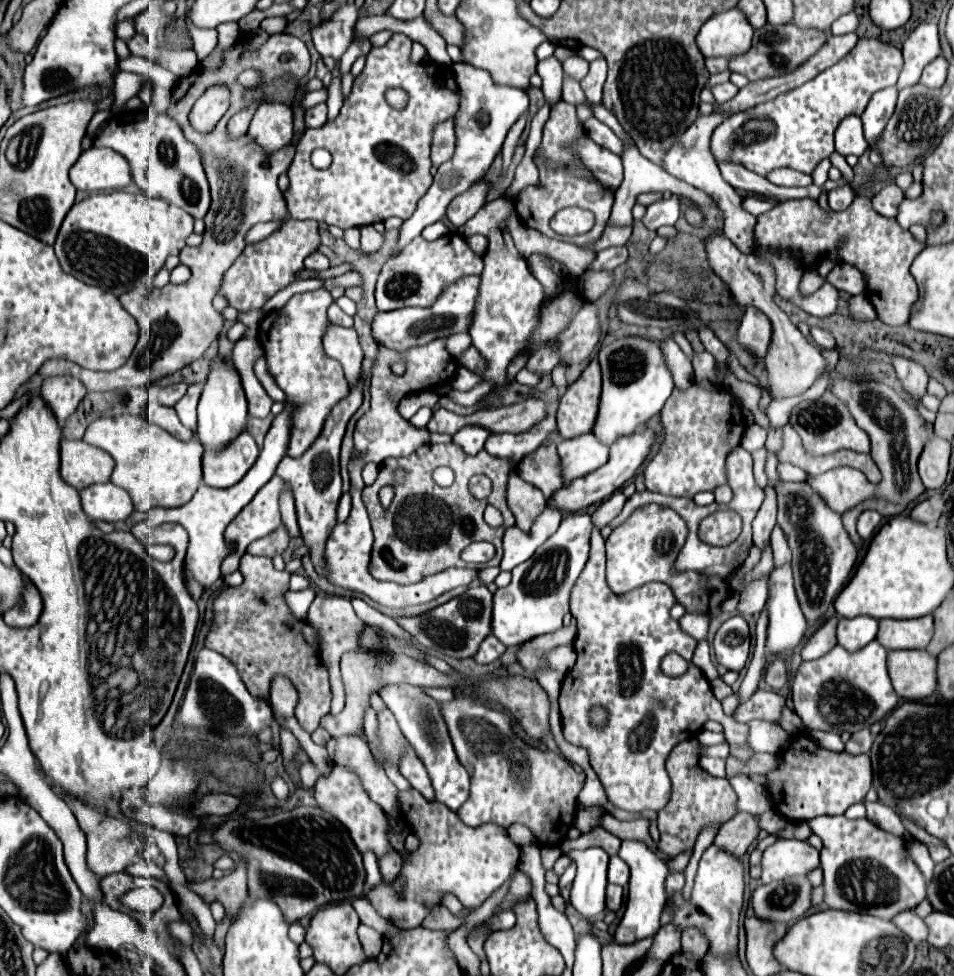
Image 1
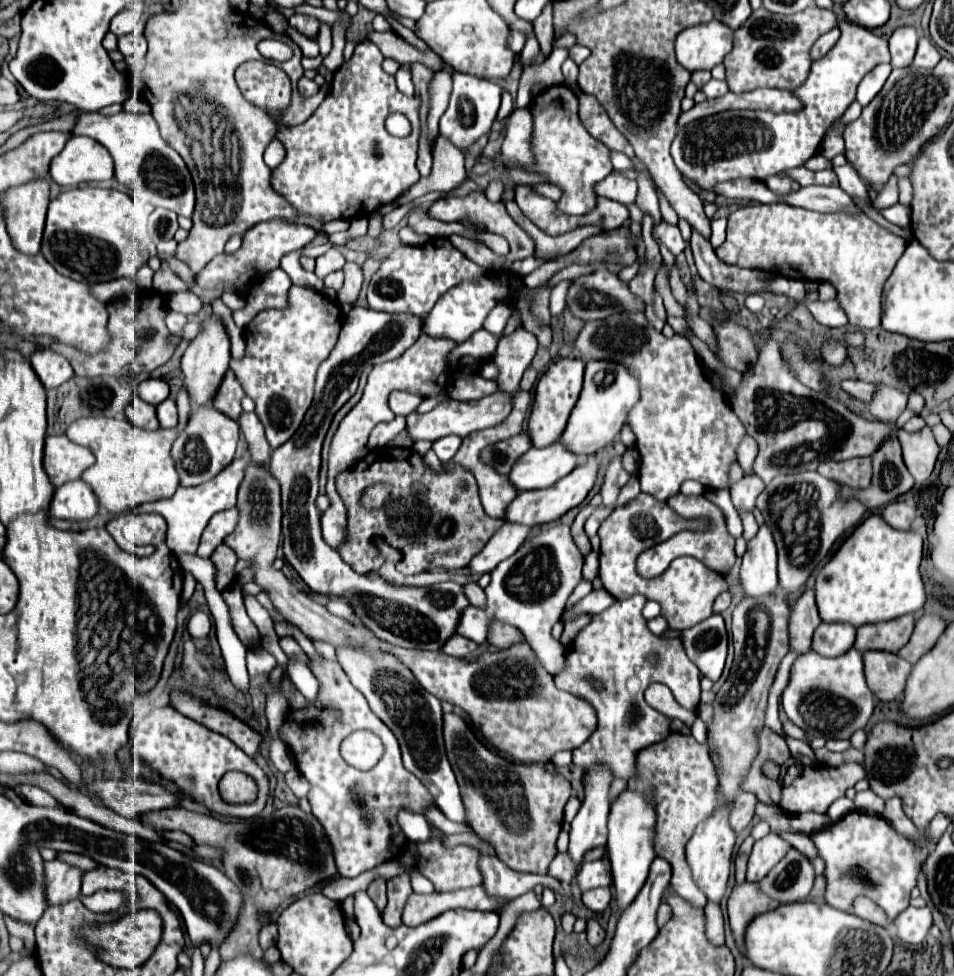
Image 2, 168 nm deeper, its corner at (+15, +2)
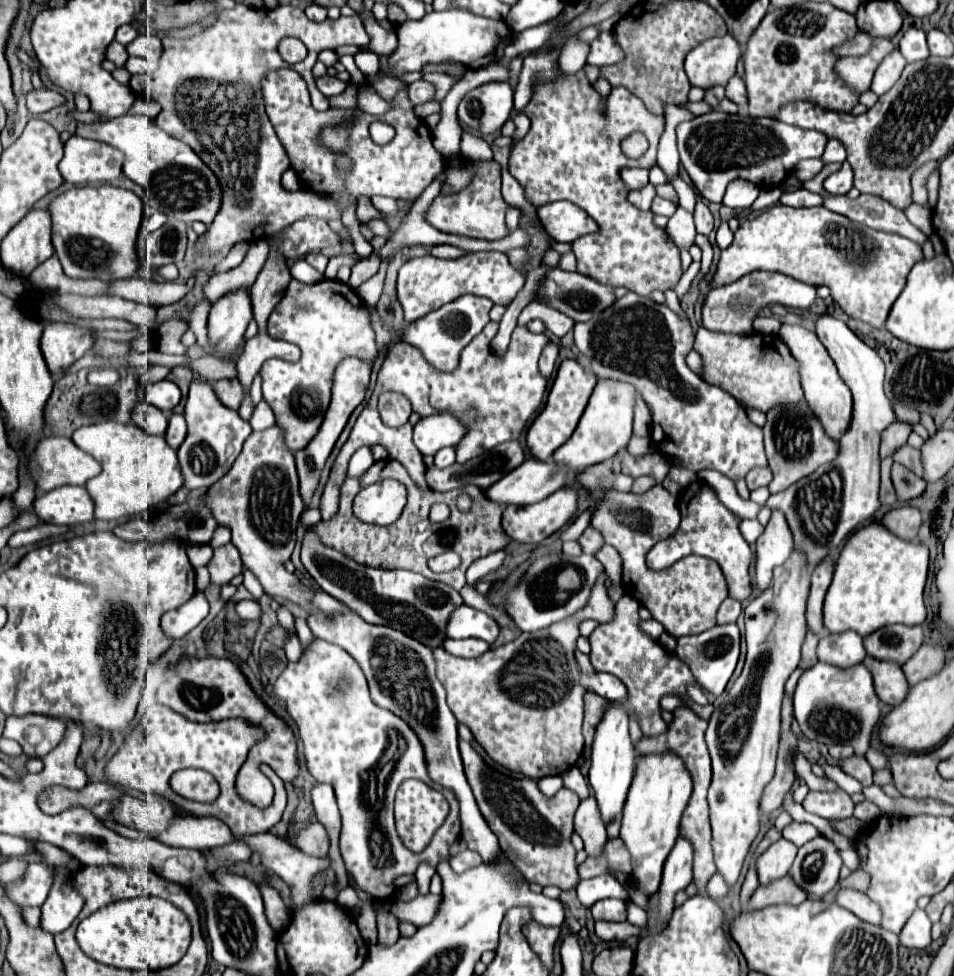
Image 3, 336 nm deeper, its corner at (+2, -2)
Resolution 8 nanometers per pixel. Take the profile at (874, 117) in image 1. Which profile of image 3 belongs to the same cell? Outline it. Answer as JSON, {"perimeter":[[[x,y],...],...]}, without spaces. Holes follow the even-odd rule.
{"perimeter":[[[900,50],[890,52],[890,54],[880,62],[880,66],[876,68],[876,74],[874,74],[874,80],[872,80],[872,86],[870,86],[870,88],[872,88],[878,96],[886,94],[886,92],[896,84],[896,80],[900,78],[904,66],[906,66],[906,60],[902,58]]]}

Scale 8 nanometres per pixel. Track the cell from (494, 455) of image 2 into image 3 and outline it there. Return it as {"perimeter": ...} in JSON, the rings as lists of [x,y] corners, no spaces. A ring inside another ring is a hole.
{"perimeter":[[[504,442],[494,446],[492,450],[486,450],[482,456],[472,458],[466,464],[454,462],[454,466],[448,468],[428,468],[426,470],[426,480],[432,490],[446,492],[454,488],[462,488],[466,484],[474,484],[480,490],[486,490],[492,486],[502,474],[508,474],[510,470],[518,468],[524,460],[524,450],[522,446],[514,442]]]}

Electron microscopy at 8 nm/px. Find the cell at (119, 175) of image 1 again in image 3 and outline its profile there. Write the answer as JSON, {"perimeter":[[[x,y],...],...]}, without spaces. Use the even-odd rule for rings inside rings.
{"perimeter":[[[70,136],[64,144],[60,174],[74,186],[112,182],[122,176],[122,162],[124,154],[118,148],[80,136]]]}

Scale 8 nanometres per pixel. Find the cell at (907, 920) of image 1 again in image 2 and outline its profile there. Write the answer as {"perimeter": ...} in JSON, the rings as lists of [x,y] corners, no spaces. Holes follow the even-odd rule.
{"perimeter":[[[861,896],[861,898],[855,900],[853,912],[855,912],[859,918],[869,920],[869,922],[873,922],[873,924],[879,924],[879,926],[883,926],[883,928],[891,928],[891,926],[893,926],[893,920],[889,920],[887,914],[885,914],[875,902],[871,902],[871,900],[865,898],[865,896]]]}

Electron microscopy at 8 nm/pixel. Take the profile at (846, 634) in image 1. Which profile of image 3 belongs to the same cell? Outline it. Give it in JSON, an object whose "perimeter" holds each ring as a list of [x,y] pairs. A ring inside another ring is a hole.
{"perimeter":[[[842,632],[842,634],[828,634],[820,638],[816,656],[820,662],[850,668],[860,664],[866,658],[866,650],[862,644],[862,636],[856,632]]]}

